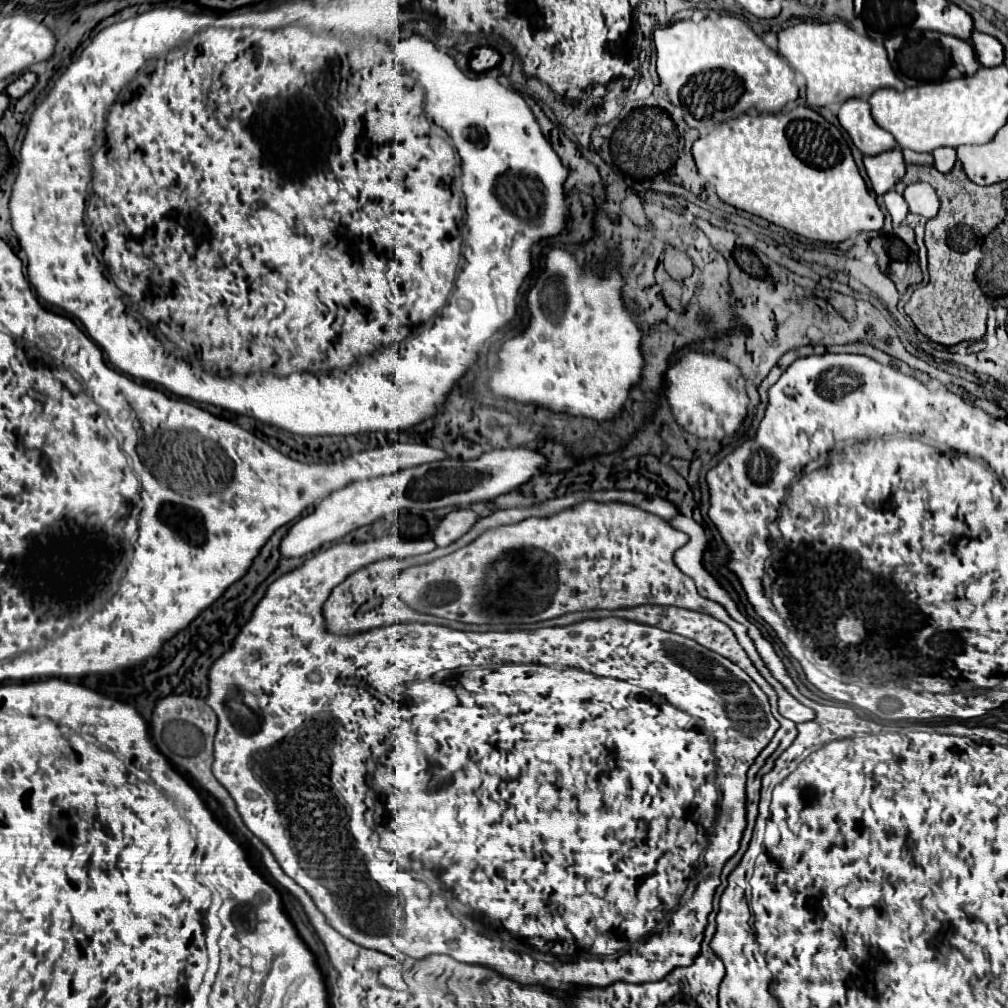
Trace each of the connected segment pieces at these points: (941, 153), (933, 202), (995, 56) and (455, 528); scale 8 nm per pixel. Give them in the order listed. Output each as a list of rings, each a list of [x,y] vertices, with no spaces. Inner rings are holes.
[[[939,147],[939,149],[931,151],[931,155],[935,159],[935,169],[941,171],[941,173],[947,173],[953,167],[955,159],[957,159],[955,149],[951,149],[951,147]]]
[[[918,182],[909,185],[905,189],[903,197],[908,203],[909,211],[915,215],[921,215],[925,219],[933,219],[939,211],[937,193],[929,183]]]
[[[973,31],[971,43],[975,49],[975,57],[983,67],[995,67],[1003,63],[1003,45],[995,37]]]
[[[455,509],[447,513],[433,531],[435,545],[447,547],[455,539],[459,539],[475,521],[477,521],[477,513],[473,513],[471,509]]]

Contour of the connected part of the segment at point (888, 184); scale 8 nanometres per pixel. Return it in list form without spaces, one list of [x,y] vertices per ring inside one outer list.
[[[891,149],[873,157],[863,157],[863,165],[871,179],[875,195],[887,193],[905,175],[903,153],[899,149]]]

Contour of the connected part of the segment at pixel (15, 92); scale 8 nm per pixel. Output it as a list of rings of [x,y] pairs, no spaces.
[[[23,73],[21,77],[17,77],[11,85],[7,85],[7,89],[5,89],[5,93],[11,97],[11,99],[17,99],[17,97],[21,97],[23,93],[27,93],[31,87],[33,87],[33,83],[35,83],[35,73]]]

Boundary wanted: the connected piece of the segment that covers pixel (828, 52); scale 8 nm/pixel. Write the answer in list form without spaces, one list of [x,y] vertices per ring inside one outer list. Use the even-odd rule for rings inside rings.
[[[843,21],[833,23],[799,23],[777,33],[779,55],[787,59],[793,71],[805,77],[805,93],[809,107],[825,107],[833,103],[843,103],[845,99],[859,97],[869,99],[879,87],[893,87],[897,91],[905,89],[905,83],[895,75],[885,47],[875,43],[867,35],[855,33]]]

